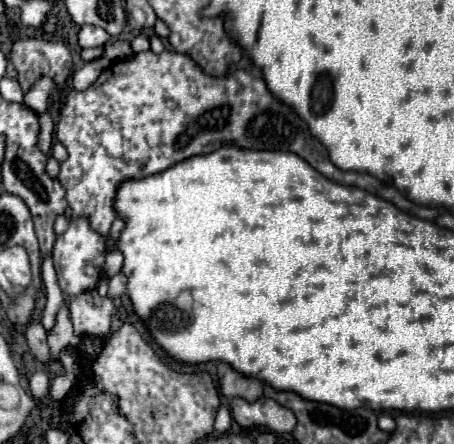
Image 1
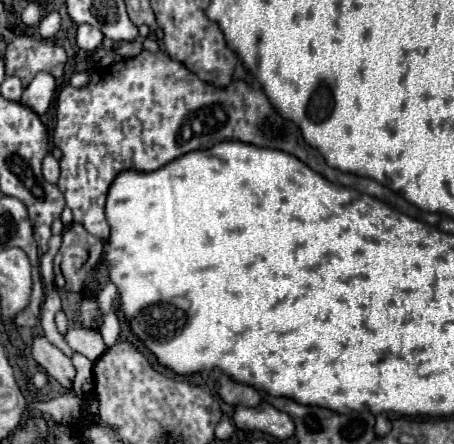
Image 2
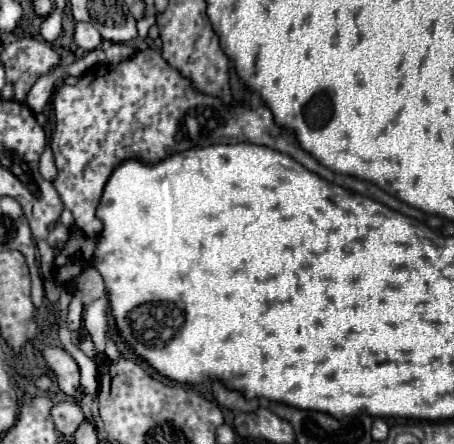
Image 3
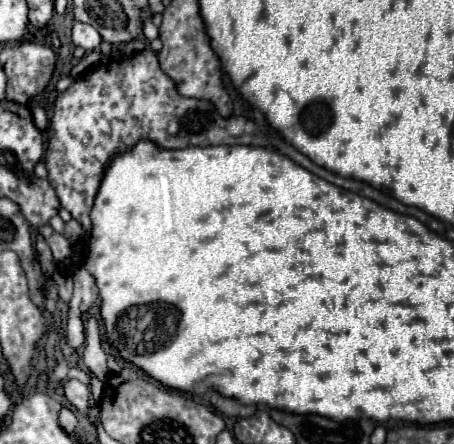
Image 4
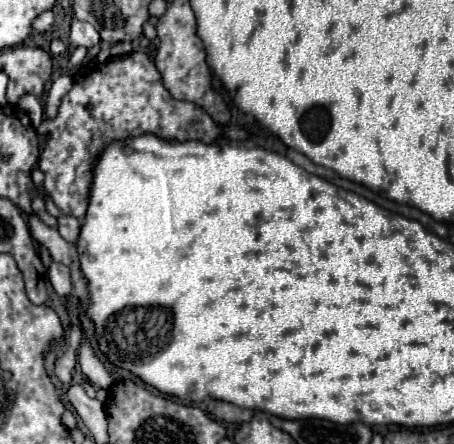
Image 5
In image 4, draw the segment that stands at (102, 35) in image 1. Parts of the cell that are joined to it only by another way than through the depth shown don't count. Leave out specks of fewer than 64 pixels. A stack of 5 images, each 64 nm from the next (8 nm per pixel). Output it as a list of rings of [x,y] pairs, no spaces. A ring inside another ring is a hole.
[[[76,22],[74,28],[72,28],[72,42],[76,46],[82,46],[86,52],[90,50],[98,50],[100,48],[100,34],[96,32],[96,28],[92,28],[90,24],[84,24],[84,22]]]

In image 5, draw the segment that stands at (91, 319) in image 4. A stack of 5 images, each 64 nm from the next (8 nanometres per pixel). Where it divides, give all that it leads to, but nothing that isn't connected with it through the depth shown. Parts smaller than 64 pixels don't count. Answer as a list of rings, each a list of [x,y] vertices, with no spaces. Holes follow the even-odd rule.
[[[84,340],[82,346],[80,346],[80,352],[78,352],[78,364],[84,372],[84,376],[96,386],[96,388],[108,388],[114,380],[110,378],[108,370],[104,368],[102,360],[100,360],[100,354],[96,352],[96,348]]]

